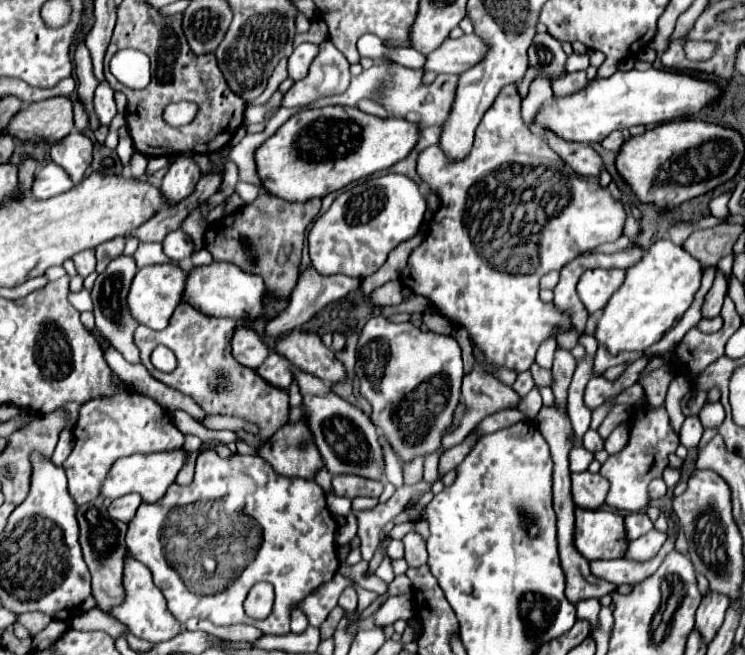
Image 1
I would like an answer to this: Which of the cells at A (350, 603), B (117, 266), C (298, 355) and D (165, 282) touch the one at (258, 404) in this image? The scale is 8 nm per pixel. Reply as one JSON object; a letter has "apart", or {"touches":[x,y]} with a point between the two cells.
{"A":"apart","B":{"touches":[136,344]},"C":"apart","D":{"touches":[167,323]}}

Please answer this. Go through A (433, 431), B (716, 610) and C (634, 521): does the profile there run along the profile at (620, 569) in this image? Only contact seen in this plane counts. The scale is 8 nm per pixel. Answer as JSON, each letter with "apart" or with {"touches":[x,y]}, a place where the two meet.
{"A":"apart","B":"apart","C":"apart"}

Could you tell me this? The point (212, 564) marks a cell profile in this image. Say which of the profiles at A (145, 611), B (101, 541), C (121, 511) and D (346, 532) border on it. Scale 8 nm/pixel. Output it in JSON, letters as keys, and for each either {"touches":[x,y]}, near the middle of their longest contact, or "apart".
{"A":{"touches":[157,587]},"B":{"touches":[124,538]},"C":{"touches":[134,514]},"D":{"touches":[335,536]}}

